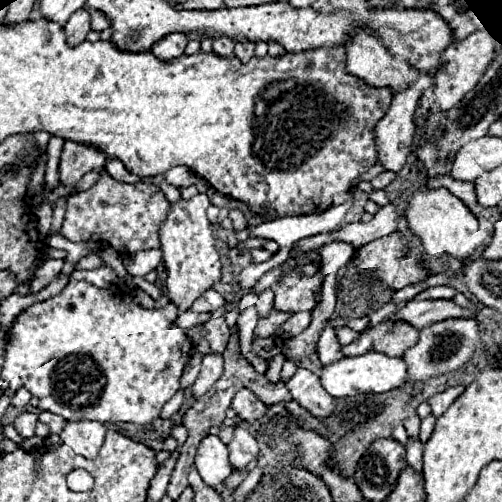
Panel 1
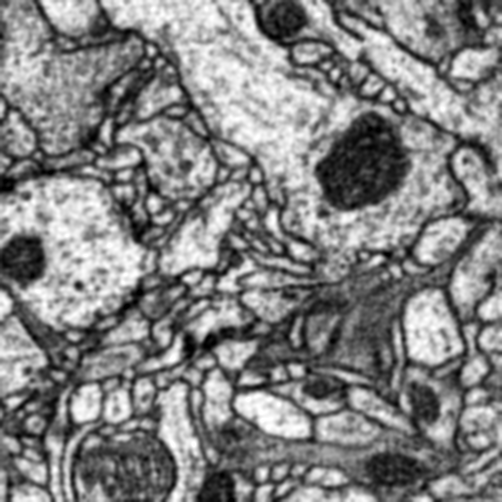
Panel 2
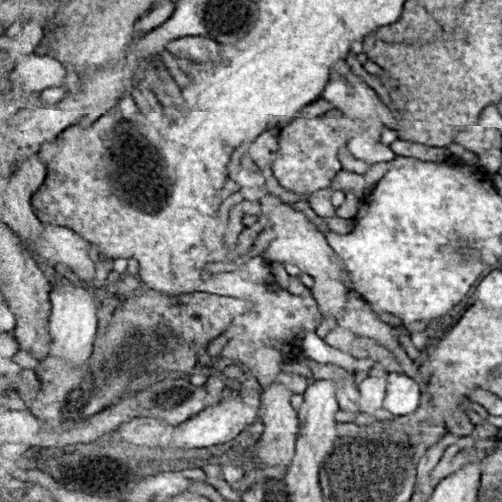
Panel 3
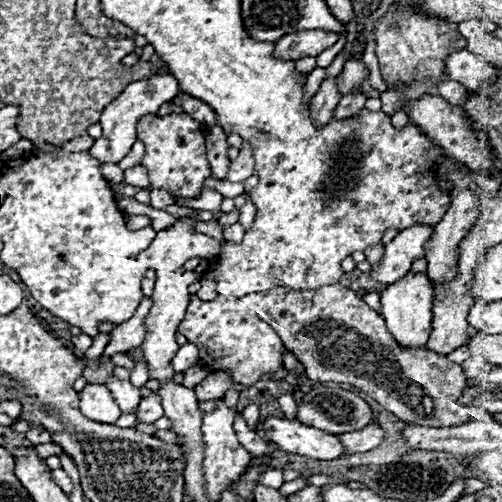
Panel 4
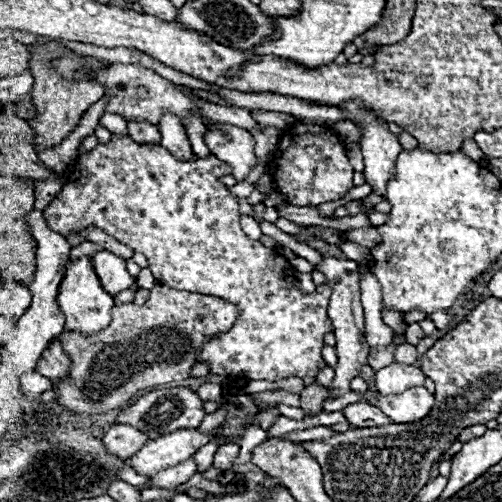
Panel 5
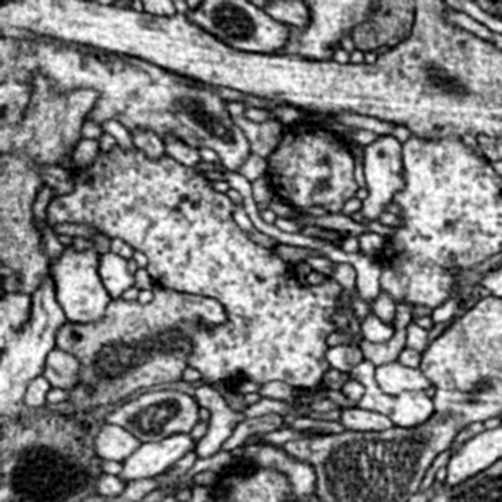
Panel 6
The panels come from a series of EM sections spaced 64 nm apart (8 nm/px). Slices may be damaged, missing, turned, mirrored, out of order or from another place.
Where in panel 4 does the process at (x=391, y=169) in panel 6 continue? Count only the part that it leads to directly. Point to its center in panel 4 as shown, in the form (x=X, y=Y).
(x=119, y=118)

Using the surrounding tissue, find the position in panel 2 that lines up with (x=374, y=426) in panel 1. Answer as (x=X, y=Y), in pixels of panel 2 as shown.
(x=244, y=455)

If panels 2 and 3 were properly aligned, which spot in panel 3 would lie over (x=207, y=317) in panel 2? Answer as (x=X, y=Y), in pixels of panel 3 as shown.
(x=280, y=309)

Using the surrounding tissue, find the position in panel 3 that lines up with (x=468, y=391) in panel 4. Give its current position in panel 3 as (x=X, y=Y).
(x=13, y=396)

